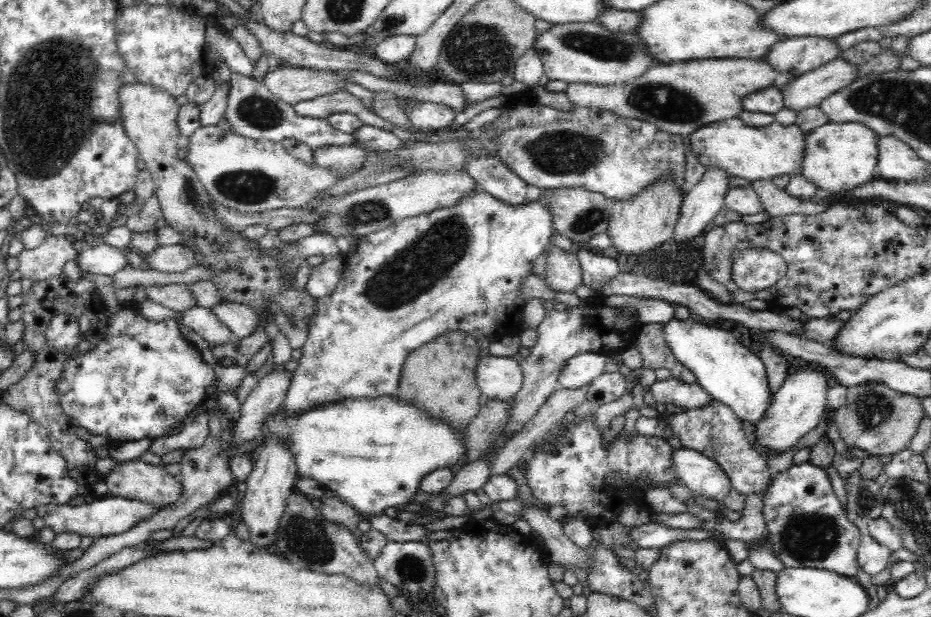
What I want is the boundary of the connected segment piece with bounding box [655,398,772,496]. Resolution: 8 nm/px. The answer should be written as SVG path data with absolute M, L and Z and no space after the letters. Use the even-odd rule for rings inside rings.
M710 398L708 404L700 408L692 408L679 414L662 414L655 417L664 425L670 427L670 435L678 438L682 447L692 449L706 455L710 460L720 465L720 470L730 479L730 486L736 488L740 494L750 492L766 492L770 484L771 475L764 459L746 439L742 431L741 420L736 413L725 404Z

